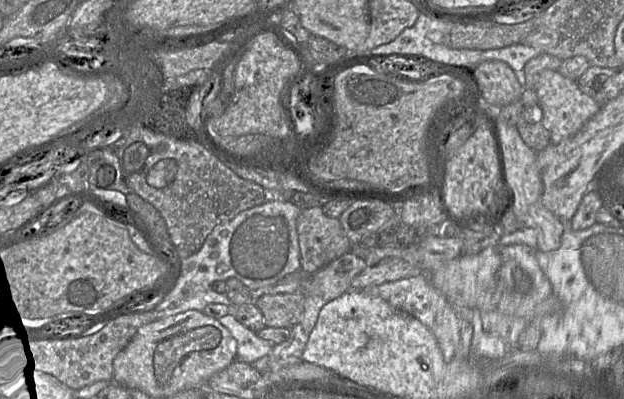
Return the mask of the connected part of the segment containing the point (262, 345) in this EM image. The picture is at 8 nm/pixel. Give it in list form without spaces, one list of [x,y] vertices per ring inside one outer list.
[[[232,314],[221,317],[218,321],[229,330],[236,340],[236,359],[241,362],[251,364],[259,358],[268,355],[275,346],[272,341],[260,338],[257,333],[241,324]]]

